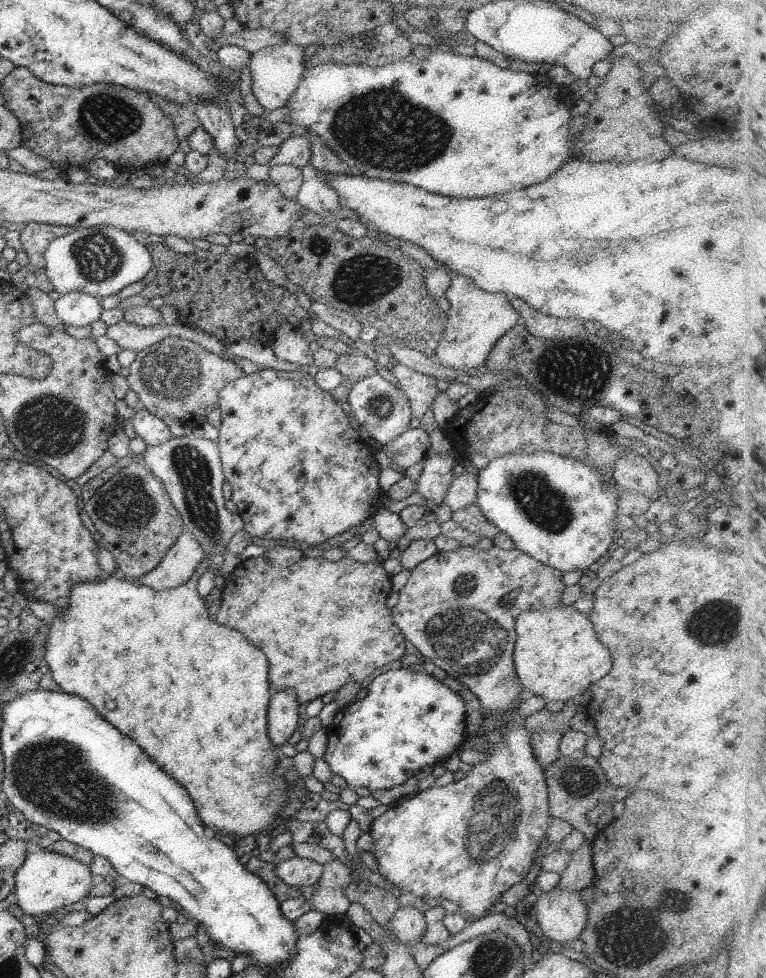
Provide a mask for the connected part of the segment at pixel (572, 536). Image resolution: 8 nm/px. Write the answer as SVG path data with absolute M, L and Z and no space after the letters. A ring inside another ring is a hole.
M523 450L515 452L513 455L507 455L491 460L483 468L474 468L477 487L477 494L474 504L477 505L484 517L494 527L497 527L499 532L505 532L515 543L515 549L524 552L526 555L532 556L535 560L542 562L544 565L564 572L575 572L575 570L585 570L589 568L593 562L599 560L605 553L609 553L613 548L613 515L614 515L614 500L613 489L609 485L601 484L598 479L598 472L594 471L589 465L581 464L581 461L573 460L571 457L562 457L553 455L548 452L534 452L532 455L525 456Z

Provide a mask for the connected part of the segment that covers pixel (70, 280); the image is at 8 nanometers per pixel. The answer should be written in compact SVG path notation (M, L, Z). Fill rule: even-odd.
M112 226L76 228L67 236L53 239L44 250L43 277L59 295L73 291L102 300L125 286L141 280L151 268L147 250L123 229Z

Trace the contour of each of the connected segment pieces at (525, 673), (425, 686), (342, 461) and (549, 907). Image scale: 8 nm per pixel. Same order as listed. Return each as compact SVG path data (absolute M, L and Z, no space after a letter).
M559 604L552 609L522 612L514 620L514 631L516 632L513 664L515 674L521 681L522 688L544 700L561 700L566 702L573 696L588 690L588 686L597 682L605 676L612 667L610 652L607 647L598 639L593 623L585 615L570 606Z
M410 667L387 670L377 675L367 686L364 693L360 694L354 703L347 704L344 708L338 710L330 722L325 723L325 732L327 735L327 750L322 759L327 763L328 769L332 774L341 776L349 786L355 788L369 788L369 790L387 790L391 786L403 784L407 778L419 772L425 766L433 767L435 763L440 763L450 754L461 751L461 743L467 736L465 731L465 707L459 694L451 691L447 686L436 680L432 675L423 671L413 671Z
M262 369L252 374L243 375L226 384L218 392L218 408L220 409L220 424L217 428L218 437L215 441L222 464L222 473L231 486L230 500L235 503L236 512L242 520L243 528L251 538L285 546L303 542L304 546L312 547L315 544L325 542L325 540L331 540L333 536L351 528L357 529L365 519L373 516L379 510L379 500L381 501L382 497L382 492L377 483L379 471L382 468L379 455L371 453L367 443L359 438L359 433L352 420L338 404L335 404L331 395L328 392L323 392L321 388L317 388L310 371Z
M556 886L549 892L537 893L537 900L532 906L535 912L541 935L546 941L556 940L560 943L573 942L580 938L580 934L588 925L586 906L579 895L569 889L557 890Z

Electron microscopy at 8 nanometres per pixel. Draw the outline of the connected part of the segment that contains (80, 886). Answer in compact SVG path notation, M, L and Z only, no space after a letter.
M46 843L35 844L27 849L25 860L16 870L14 890L17 904L29 916L49 917L56 911L85 899L92 888L89 868L75 859L47 850Z

